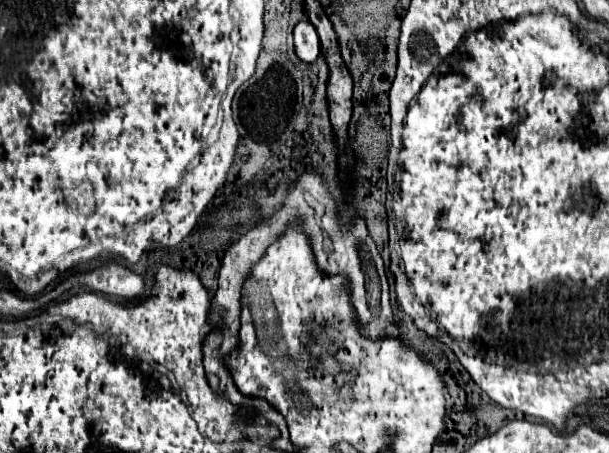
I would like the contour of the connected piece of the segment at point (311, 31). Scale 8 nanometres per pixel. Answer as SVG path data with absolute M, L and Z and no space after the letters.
M302 21L302 23L296 25L296 29L294 29L294 45L296 45L298 57L302 61L306 61L306 63L314 63L322 53L318 33L316 33L316 29L314 29L314 25L310 21Z

